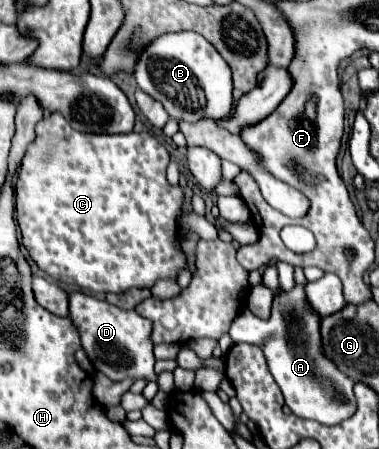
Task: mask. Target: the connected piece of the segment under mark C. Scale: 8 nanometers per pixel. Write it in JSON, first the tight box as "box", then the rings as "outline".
{"box":[17,114,185,292],"outline":[[[51,114],[45,120],[41,120],[37,124],[37,138],[35,142],[27,148],[23,162],[21,162],[21,170],[17,174],[17,220],[19,220],[19,228],[23,234],[23,246],[27,248],[31,260],[43,270],[47,272],[53,280],[65,282],[65,284],[75,284],[81,286],[89,292],[125,292],[129,288],[143,288],[143,286],[153,286],[157,278],[175,278],[177,270],[185,266],[185,254],[181,250],[175,248],[175,238],[177,238],[177,216],[183,204],[183,192],[179,186],[169,186],[167,178],[165,178],[165,170],[169,164],[169,154],[167,150],[157,142],[157,138],[153,138],[151,134],[137,134],[137,132],[129,132],[129,134],[117,134],[117,136],[109,136],[109,134],[99,134],[99,136],[91,136],[91,134],[83,134],[83,132],[75,132],[61,116]]]}

